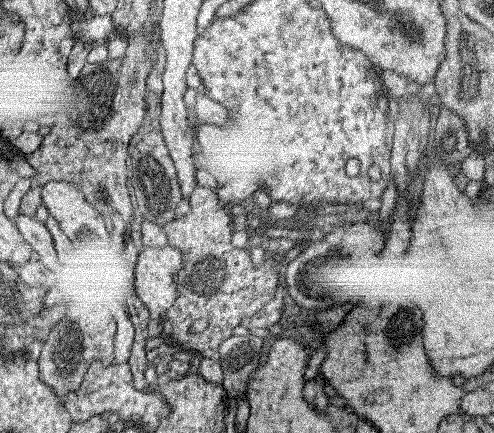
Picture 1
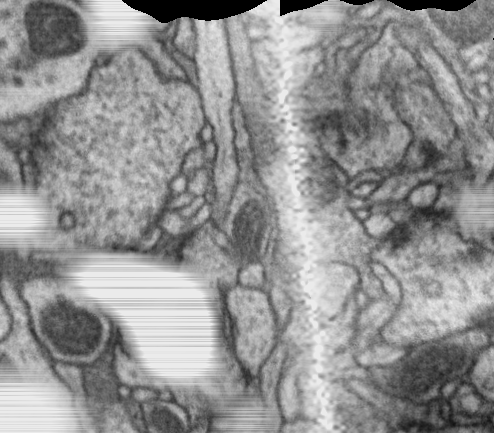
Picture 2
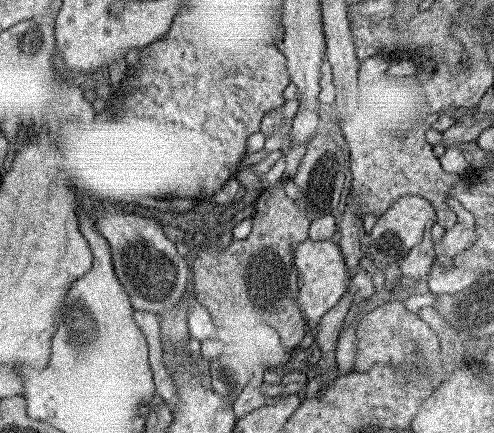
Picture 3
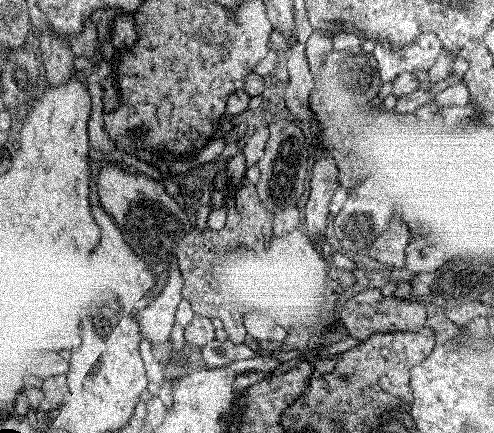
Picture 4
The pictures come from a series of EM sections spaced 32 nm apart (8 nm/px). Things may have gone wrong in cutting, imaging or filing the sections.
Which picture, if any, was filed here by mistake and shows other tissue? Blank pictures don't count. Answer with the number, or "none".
none

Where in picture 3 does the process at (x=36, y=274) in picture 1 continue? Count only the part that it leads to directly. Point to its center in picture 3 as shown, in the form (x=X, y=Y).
(x=448, y=281)

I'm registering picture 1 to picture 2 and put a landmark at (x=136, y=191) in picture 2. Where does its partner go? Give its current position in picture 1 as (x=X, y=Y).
(x=291, y=142)

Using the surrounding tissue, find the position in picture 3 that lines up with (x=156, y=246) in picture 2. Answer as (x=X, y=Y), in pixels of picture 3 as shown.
(x=234, y=200)

